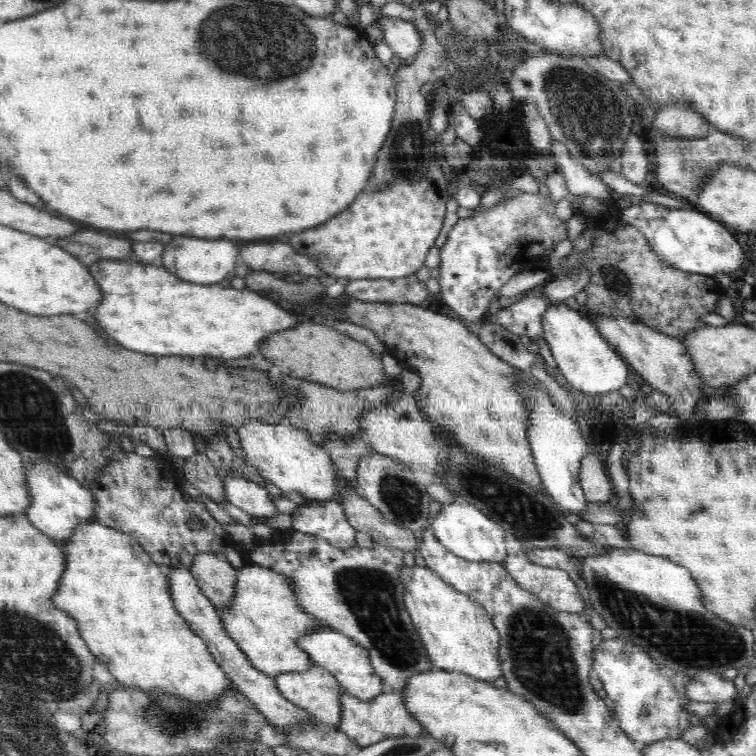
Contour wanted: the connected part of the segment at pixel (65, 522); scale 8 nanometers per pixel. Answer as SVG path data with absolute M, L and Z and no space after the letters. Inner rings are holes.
M47 462L32 464L24 468L24 475L33 502L23 514L40 532L55 540L66 540L74 534L74 528L78 528L84 522L95 520L94 507L97 503L90 488L82 486L78 479L62 472L55 464Z

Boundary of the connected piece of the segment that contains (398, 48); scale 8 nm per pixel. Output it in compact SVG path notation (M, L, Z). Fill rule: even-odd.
M387 17L377 18L375 22L383 30L383 40L392 52L398 54L400 60L416 55L422 44L422 37L414 22Z

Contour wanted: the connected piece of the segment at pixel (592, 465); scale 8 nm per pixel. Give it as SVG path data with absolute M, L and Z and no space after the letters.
M592 450L581 460L579 481L585 498L590 503L612 504L614 502L615 495L612 481L606 474L604 464Z

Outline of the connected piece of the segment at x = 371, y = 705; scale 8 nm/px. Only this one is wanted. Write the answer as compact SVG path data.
M346 693L340 696L340 705L342 705L342 716L337 727L360 748L370 746L386 738L428 736L422 723L408 713L408 709L404 705L404 697L400 693L382 693L368 701Z

